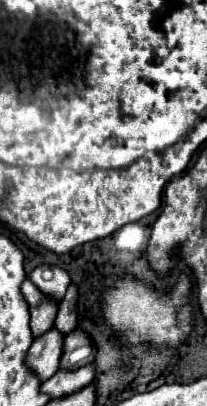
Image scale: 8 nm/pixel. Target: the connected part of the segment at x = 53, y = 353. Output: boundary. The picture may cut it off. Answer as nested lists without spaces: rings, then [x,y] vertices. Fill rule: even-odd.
[[[51,328],[41,338],[35,338],[27,350],[25,364],[41,382],[49,380],[57,372],[57,358],[61,358],[61,338],[63,336]]]

